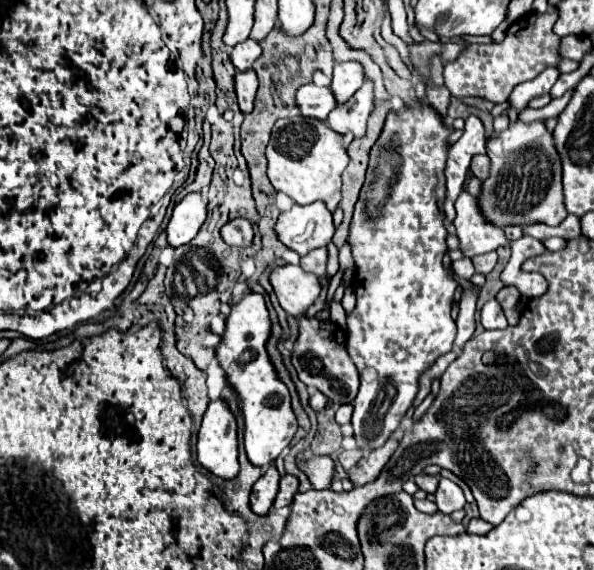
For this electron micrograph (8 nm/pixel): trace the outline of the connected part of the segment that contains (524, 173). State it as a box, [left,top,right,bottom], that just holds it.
[479,121,567,225]

